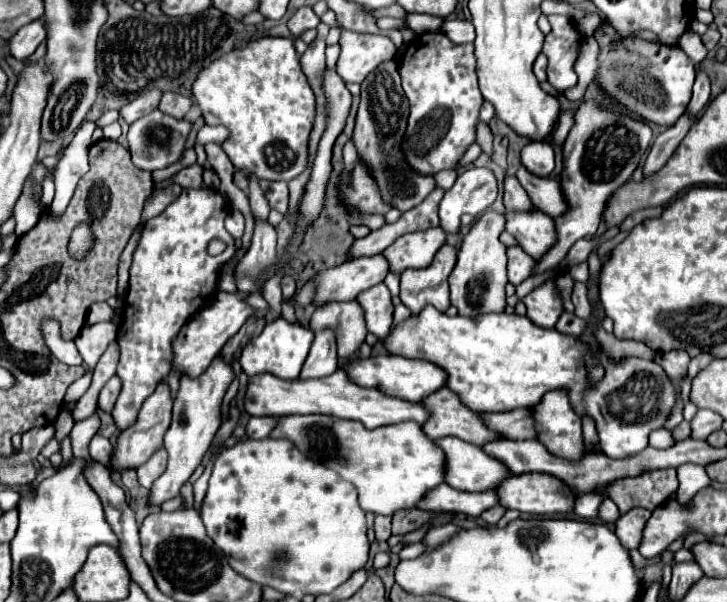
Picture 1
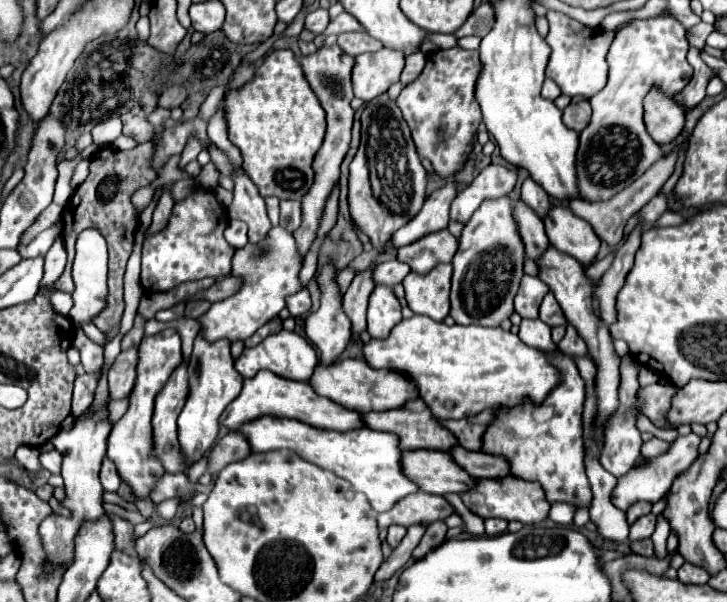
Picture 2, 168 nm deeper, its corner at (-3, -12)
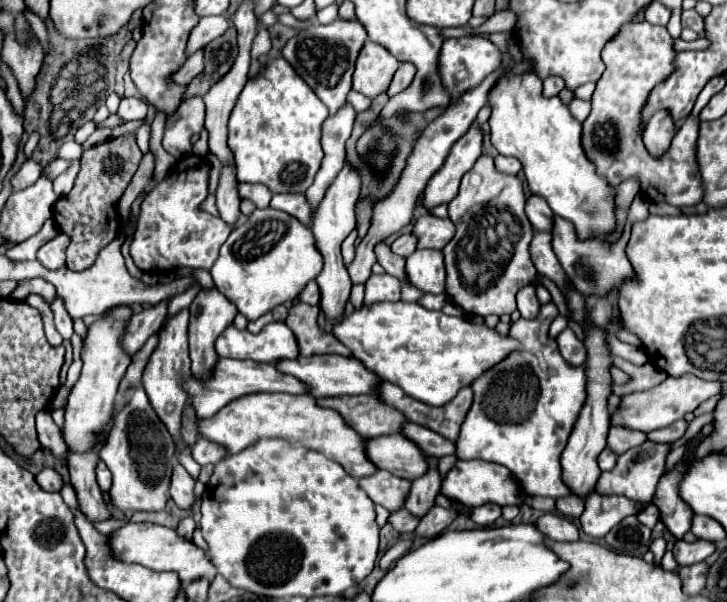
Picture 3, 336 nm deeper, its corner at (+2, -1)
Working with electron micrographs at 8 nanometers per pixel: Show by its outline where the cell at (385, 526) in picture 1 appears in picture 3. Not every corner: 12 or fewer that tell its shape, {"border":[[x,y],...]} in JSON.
{"border":[[407,509],[391,513],[389,523],[395,531],[413,533],[419,517]]}

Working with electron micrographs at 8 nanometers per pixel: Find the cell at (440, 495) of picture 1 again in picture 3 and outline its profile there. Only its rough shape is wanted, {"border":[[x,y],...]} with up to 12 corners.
{"border":[[375,471],[359,485],[375,505],[397,511],[411,481]]}

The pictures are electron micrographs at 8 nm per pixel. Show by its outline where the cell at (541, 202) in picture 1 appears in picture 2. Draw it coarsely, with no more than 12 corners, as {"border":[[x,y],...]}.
{"border":[[552,204],[544,216],[554,248],[586,268],[600,238],[566,204]]}

